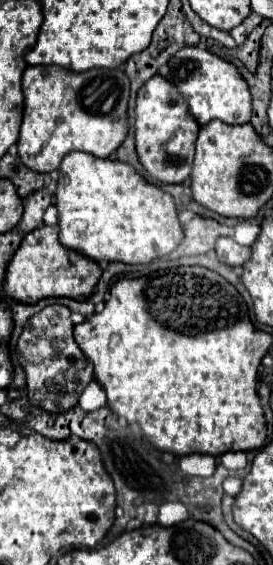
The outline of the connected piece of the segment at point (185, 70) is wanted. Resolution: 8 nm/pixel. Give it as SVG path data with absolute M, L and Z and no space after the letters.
M183 48L169 60L169 72L165 76L171 80L181 94L185 94L185 100L189 102L189 110L195 116L195 120L203 126L211 122L213 118L219 118L227 124L245 124L251 120L251 92L245 82L245 78L239 74L237 66L215 56L209 50L203 48Z

